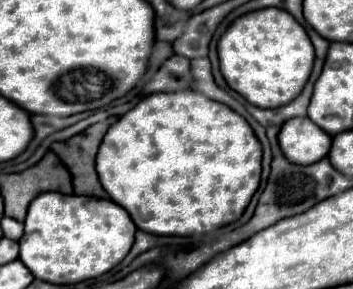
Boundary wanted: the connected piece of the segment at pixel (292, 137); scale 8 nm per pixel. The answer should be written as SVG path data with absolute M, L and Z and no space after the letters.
M309 117L289 119L279 133L283 155L295 165L311 165L321 161L331 147L331 137L321 131Z

